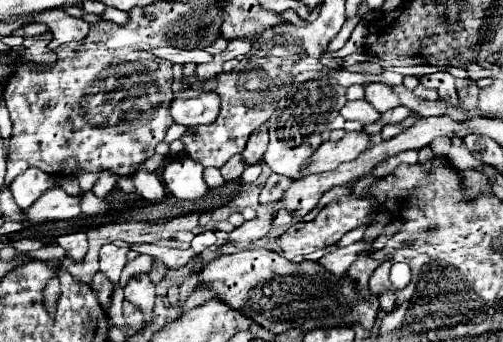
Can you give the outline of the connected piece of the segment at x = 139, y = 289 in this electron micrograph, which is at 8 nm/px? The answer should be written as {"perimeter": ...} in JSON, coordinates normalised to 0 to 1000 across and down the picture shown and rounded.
{"perimeter":[[[292,798],[268,804],[249,833],[249,874],[256,874],[264,892],[272,892],[288,915],[288,944],[300,939],[300,904],[308,880],[308,833],[300,827]]]}

